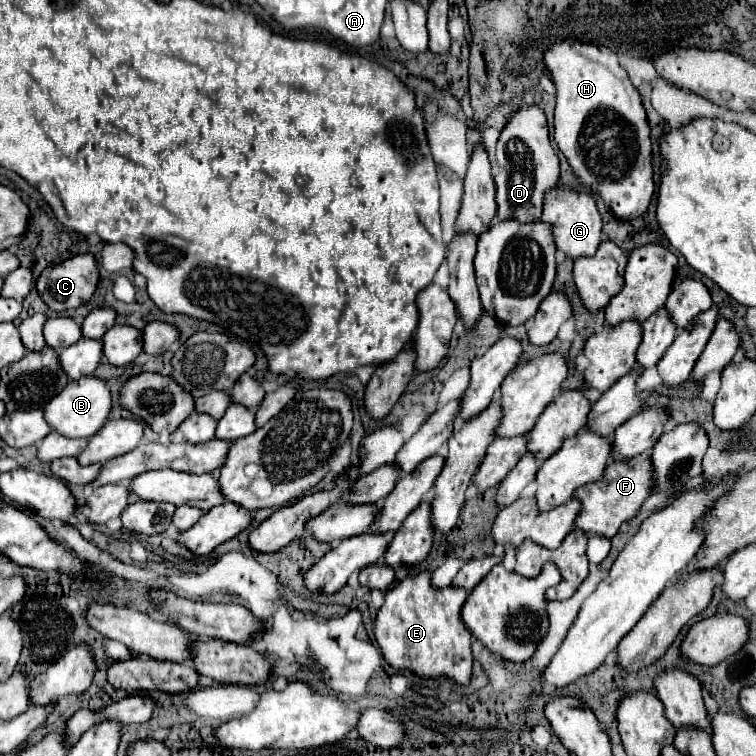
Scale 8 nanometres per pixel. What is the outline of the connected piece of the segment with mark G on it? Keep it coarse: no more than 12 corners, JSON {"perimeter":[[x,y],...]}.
{"perimeter":[[556,186],[542,220],[566,256],[596,254],[602,218],[590,192]]}

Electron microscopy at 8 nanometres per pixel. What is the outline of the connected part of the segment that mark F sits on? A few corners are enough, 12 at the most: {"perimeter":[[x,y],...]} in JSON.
{"perimeter":[[650,454],[576,490],[576,526],[614,538],[652,494]]}

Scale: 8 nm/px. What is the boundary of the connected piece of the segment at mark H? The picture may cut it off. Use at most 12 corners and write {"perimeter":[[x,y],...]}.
{"perimeter":[[544,50],[554,140],[622,220],[654,194],[650,126],[616,54]]}

